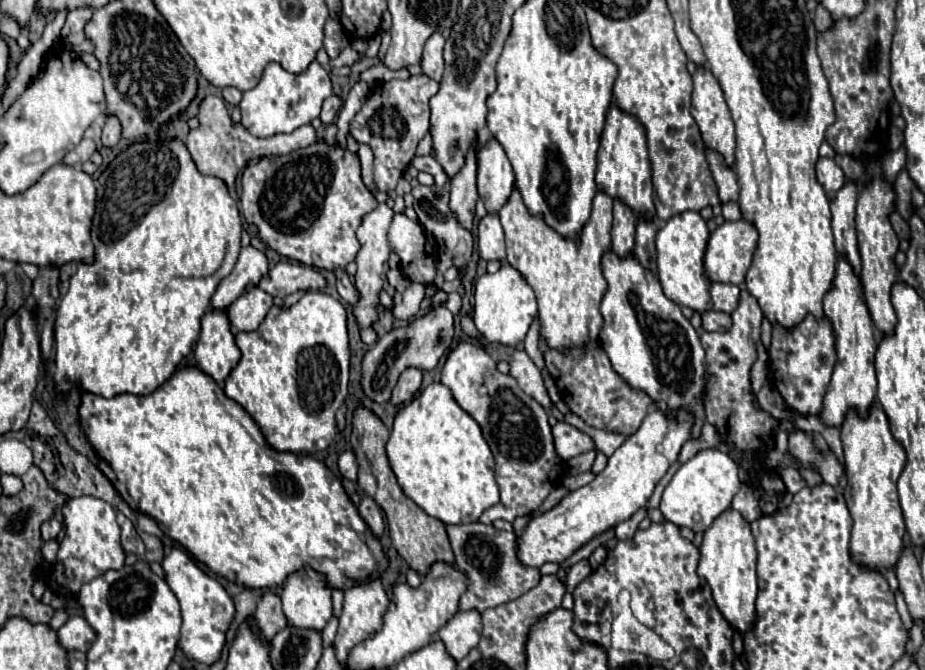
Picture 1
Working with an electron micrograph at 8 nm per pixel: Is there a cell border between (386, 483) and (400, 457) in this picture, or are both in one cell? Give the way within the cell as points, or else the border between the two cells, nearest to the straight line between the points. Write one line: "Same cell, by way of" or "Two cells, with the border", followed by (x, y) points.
Two cells, with the border (390, 431), (386, 452), (400, 488), (426, 514), (438, 518), (438, 520), (441, 520), (446, 525)

